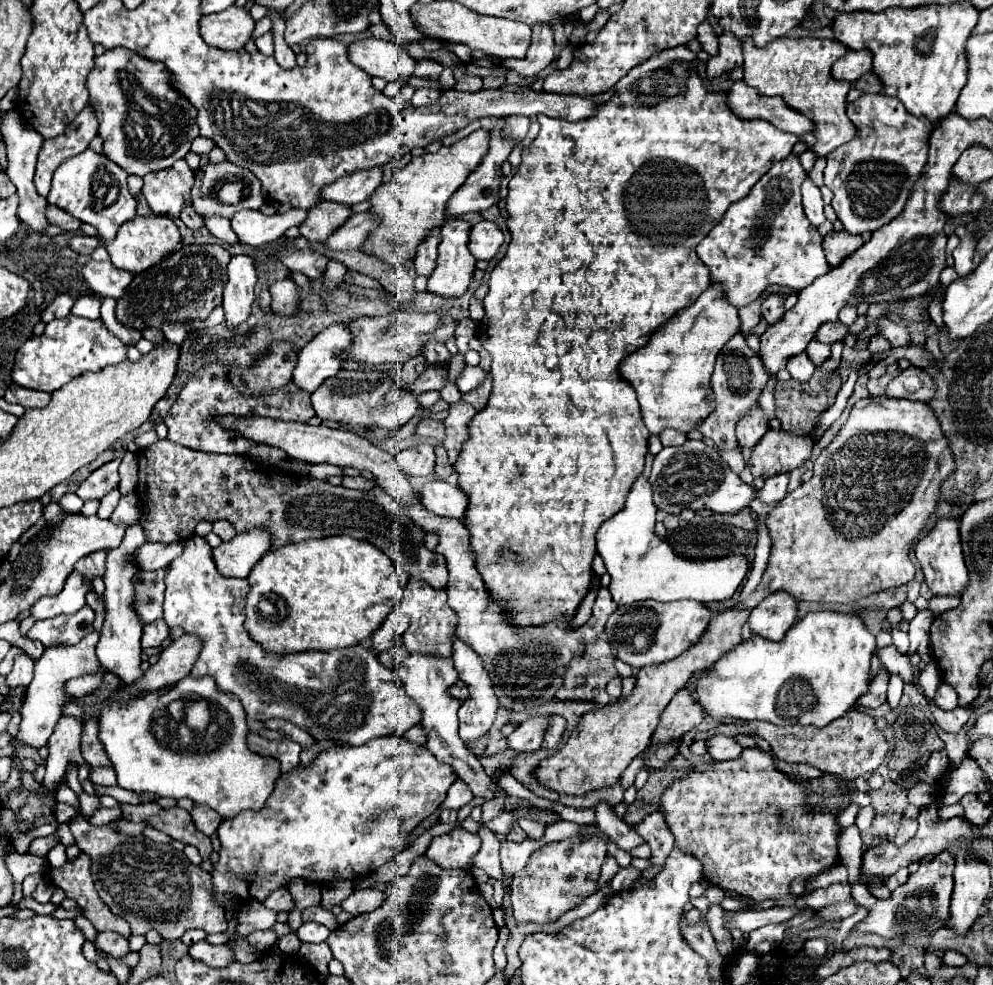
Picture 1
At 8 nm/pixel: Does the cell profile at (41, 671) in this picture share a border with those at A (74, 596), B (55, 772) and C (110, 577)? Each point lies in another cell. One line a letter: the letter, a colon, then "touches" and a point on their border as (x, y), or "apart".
A: apart
B: touches (54, 729)
C: touches (95, 652)

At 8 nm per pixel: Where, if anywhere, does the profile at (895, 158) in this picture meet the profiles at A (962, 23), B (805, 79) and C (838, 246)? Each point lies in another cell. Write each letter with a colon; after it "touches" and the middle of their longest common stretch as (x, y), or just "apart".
A: touches (905, 107)
B: touches (854, 128)
C: touches (851, 232)

